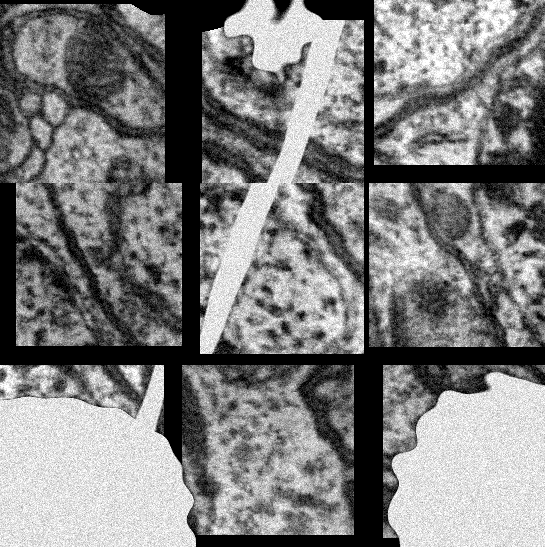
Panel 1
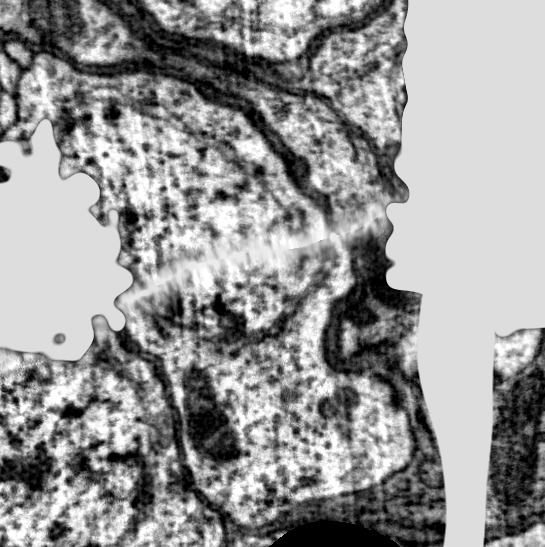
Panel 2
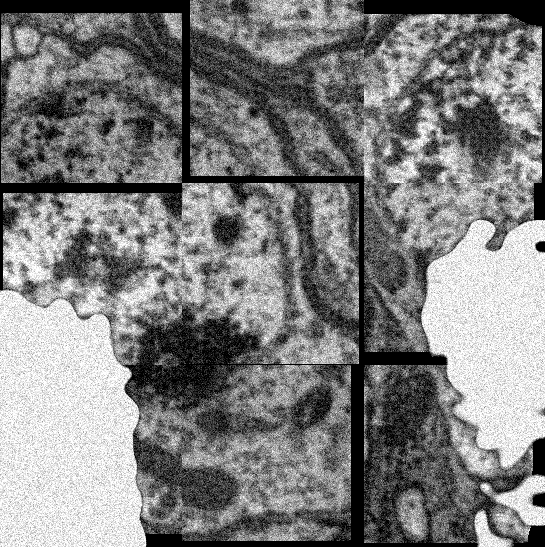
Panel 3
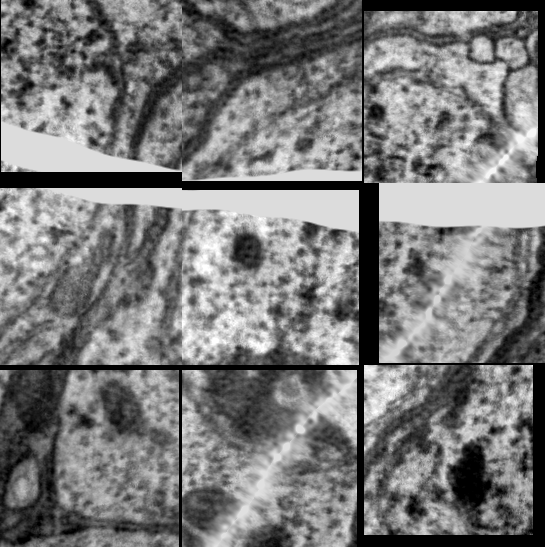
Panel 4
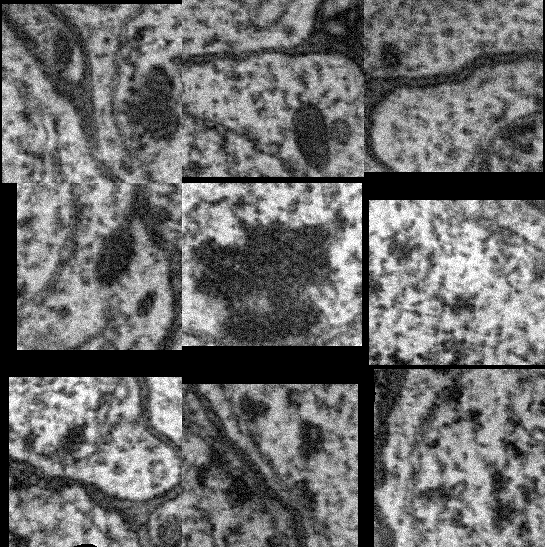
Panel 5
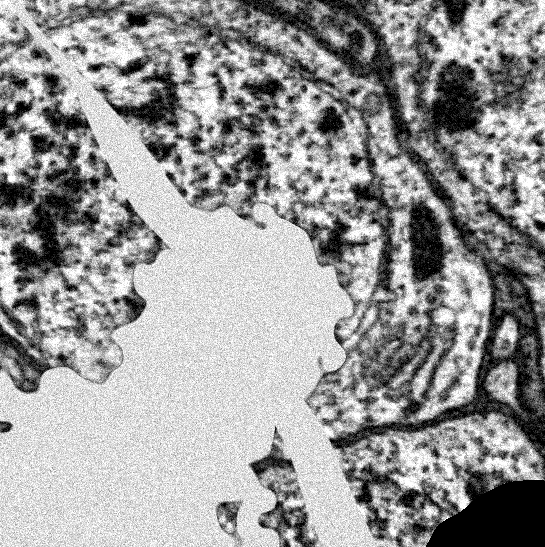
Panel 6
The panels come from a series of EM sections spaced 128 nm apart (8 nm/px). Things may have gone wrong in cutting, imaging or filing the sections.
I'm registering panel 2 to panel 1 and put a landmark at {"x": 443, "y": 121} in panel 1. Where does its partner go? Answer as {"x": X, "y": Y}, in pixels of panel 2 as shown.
{"x": 359, "y": 57}

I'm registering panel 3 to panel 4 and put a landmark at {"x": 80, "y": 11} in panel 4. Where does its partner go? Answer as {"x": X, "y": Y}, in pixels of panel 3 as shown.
{"x": 433, "y": 82}

